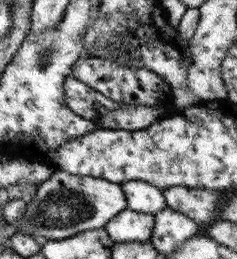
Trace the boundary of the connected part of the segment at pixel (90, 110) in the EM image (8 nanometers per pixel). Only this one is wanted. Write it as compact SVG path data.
M71 77L65 79L63 91L65 107L75 115L87 120L101 116L120 105L119 102L106 99L98 91Z

